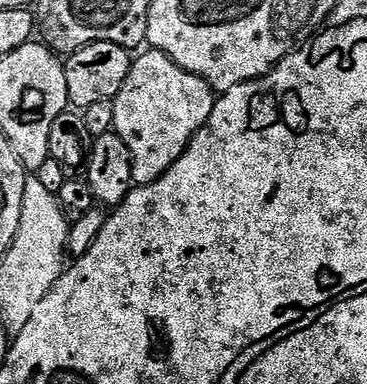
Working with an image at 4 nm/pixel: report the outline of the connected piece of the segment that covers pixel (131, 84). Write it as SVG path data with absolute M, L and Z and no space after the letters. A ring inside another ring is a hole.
M150 48L148 52L130 64L121 92L112 100L115 111L113 132L121 136L123 143L127 143L127 151L131 151L134 186L149 185L159 179L185 154L193 136L207 123L215 100L214 89L199 75L176 65L158 49Z

